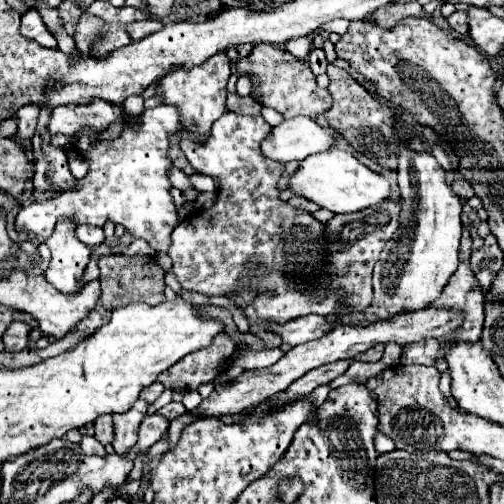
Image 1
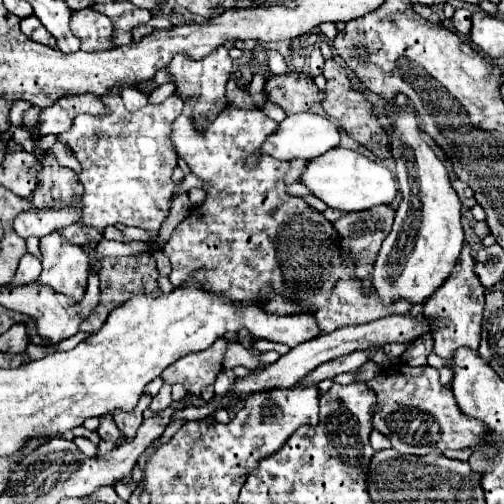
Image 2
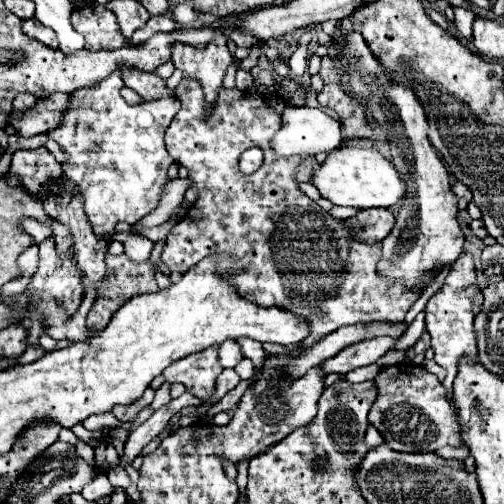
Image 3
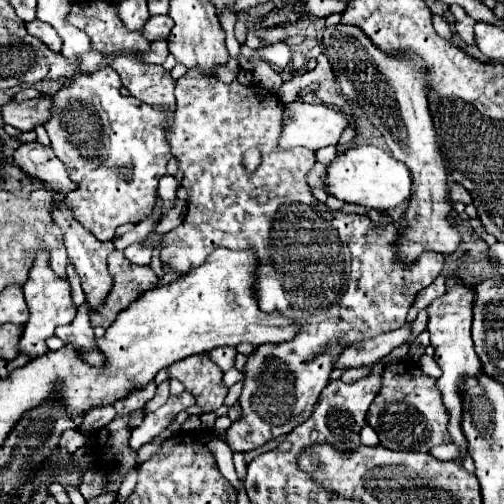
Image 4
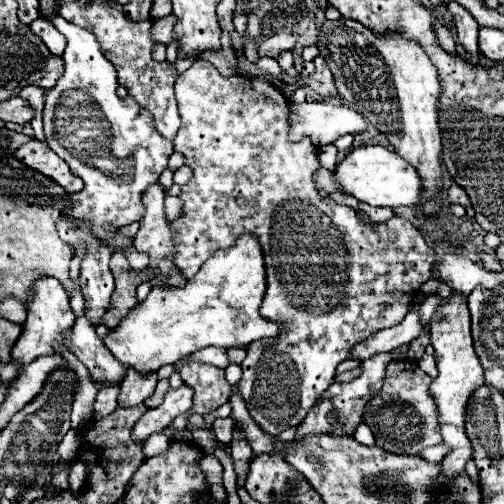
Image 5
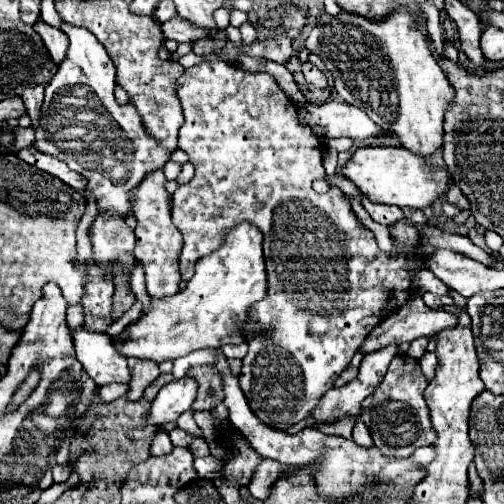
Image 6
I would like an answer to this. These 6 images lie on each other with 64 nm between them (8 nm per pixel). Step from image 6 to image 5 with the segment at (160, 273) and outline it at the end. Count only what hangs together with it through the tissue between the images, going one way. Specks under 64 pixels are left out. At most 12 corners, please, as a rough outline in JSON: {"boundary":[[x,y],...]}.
{"boundary":[[164,190],[144,194],[146,214],[134,246],[156,264],[172,260],[172,232],[164,216]]}

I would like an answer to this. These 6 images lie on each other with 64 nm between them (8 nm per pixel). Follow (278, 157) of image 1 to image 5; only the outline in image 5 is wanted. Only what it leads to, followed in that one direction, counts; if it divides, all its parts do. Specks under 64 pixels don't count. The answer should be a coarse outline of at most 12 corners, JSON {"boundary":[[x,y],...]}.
{"boundary":[[290,102],[288,140],[316,148],[368,122],[346,104]]}

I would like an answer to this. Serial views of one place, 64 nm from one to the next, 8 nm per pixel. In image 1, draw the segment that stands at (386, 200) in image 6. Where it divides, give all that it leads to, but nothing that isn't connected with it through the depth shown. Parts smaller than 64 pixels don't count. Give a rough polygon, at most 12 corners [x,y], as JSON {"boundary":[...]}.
{"boundary":[[352,154],[302,160],[288,188],[334,214],[390,196],[390,184]]}

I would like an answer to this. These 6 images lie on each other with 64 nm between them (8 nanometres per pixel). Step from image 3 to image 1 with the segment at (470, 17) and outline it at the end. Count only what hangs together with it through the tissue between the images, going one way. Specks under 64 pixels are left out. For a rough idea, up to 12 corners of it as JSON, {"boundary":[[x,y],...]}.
{"boundary":[[464,10],[446,18],[458,34],[468,34],[468,16]]}

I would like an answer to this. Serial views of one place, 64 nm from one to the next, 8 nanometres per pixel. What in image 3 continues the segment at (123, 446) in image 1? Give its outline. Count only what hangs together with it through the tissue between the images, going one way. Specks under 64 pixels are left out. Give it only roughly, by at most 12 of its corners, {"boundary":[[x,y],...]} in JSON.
{"boundary":[[148,388],[140,400],[130,406],[112,408],[120,422],[134,422],[142,408],[154,400]]}

